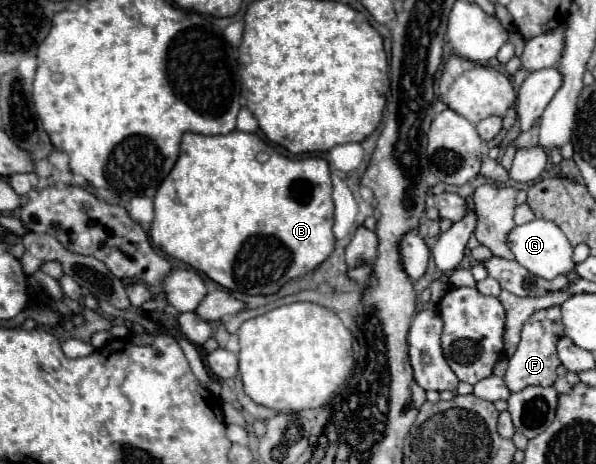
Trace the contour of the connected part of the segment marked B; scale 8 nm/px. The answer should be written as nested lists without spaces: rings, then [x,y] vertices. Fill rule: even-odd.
[[[233,130],[225,136],[185,132],[179,158],[155,194],[151,242],[165,254],[205,272],[217,284],[245,294],[273,294],[287,280],[315,270],[335,246],[331,174],[323,158],[291,160],[257,134]]]

